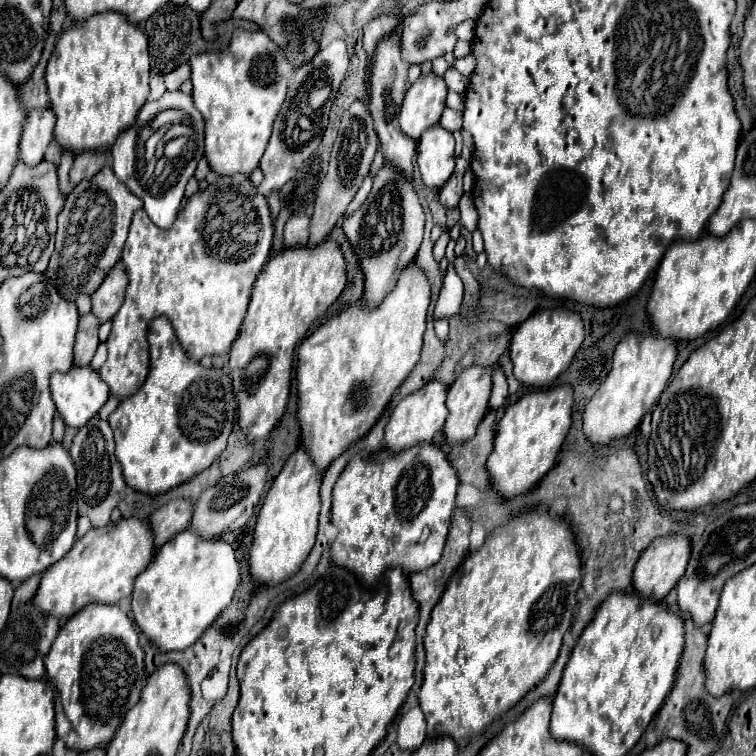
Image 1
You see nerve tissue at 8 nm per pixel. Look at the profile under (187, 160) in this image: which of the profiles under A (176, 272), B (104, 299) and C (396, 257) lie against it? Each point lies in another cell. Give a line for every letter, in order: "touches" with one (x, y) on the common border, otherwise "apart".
A: touches (156, 224)
B: apart
C: apart

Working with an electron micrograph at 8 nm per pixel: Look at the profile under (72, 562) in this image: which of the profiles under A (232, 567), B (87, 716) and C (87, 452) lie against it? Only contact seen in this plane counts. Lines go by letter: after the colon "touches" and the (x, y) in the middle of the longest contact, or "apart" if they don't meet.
A: touches (139, 574)
B: touches (90, 604)
C: touches (101, 527)

